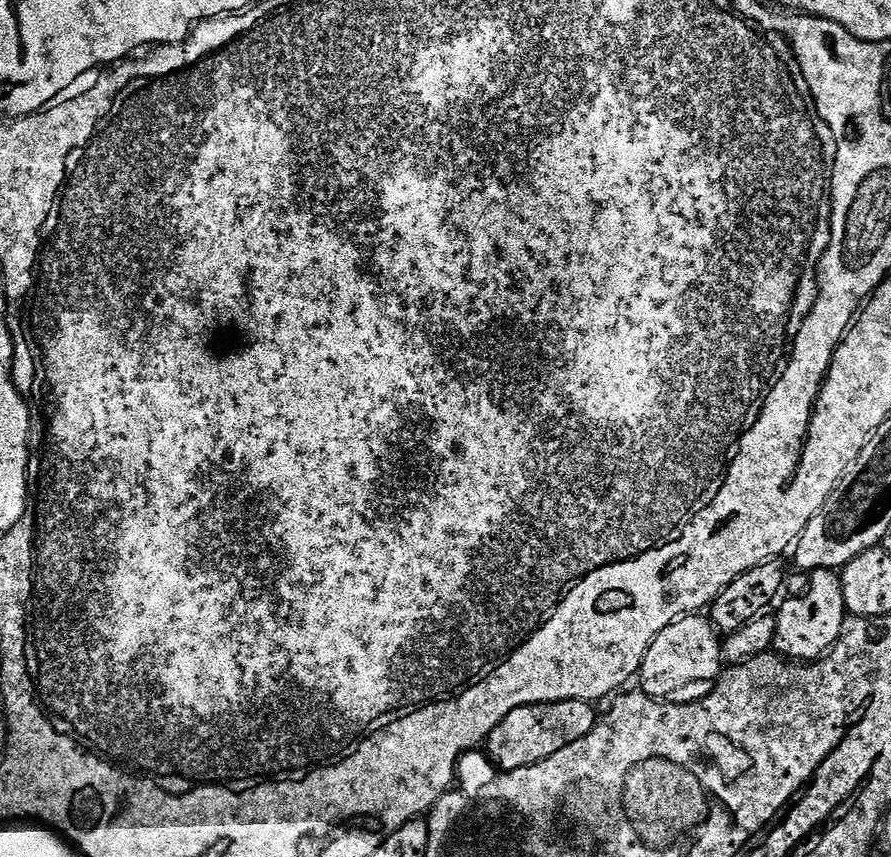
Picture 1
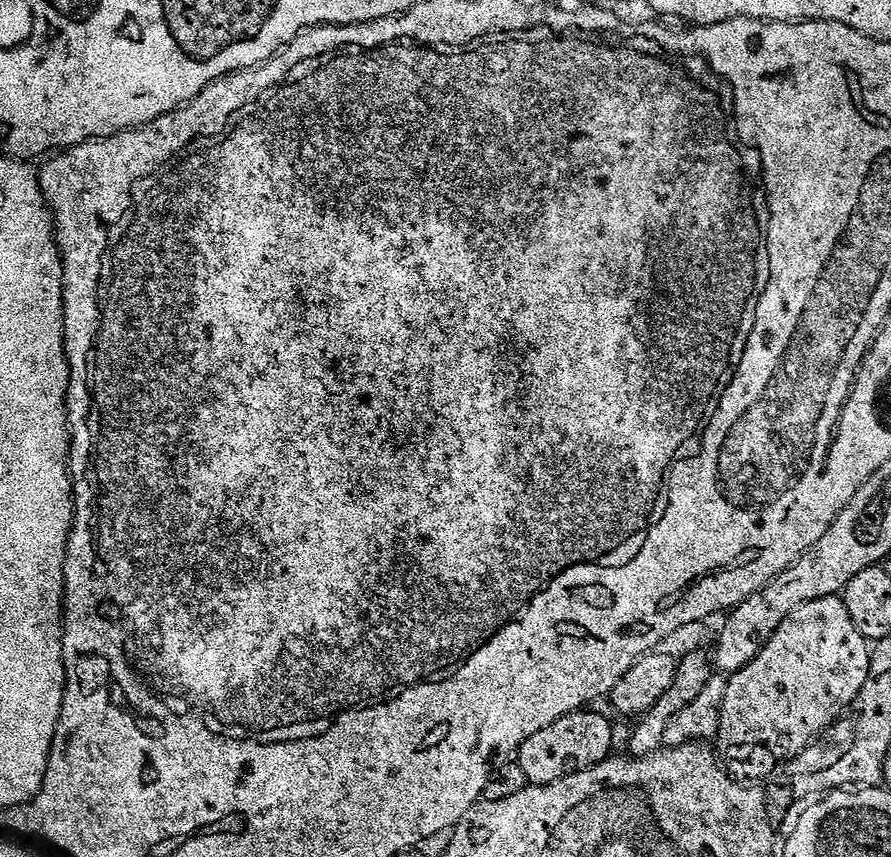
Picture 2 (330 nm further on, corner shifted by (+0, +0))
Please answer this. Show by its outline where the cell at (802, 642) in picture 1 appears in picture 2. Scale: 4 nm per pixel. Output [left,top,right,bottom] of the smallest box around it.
[718,596,871,760]

